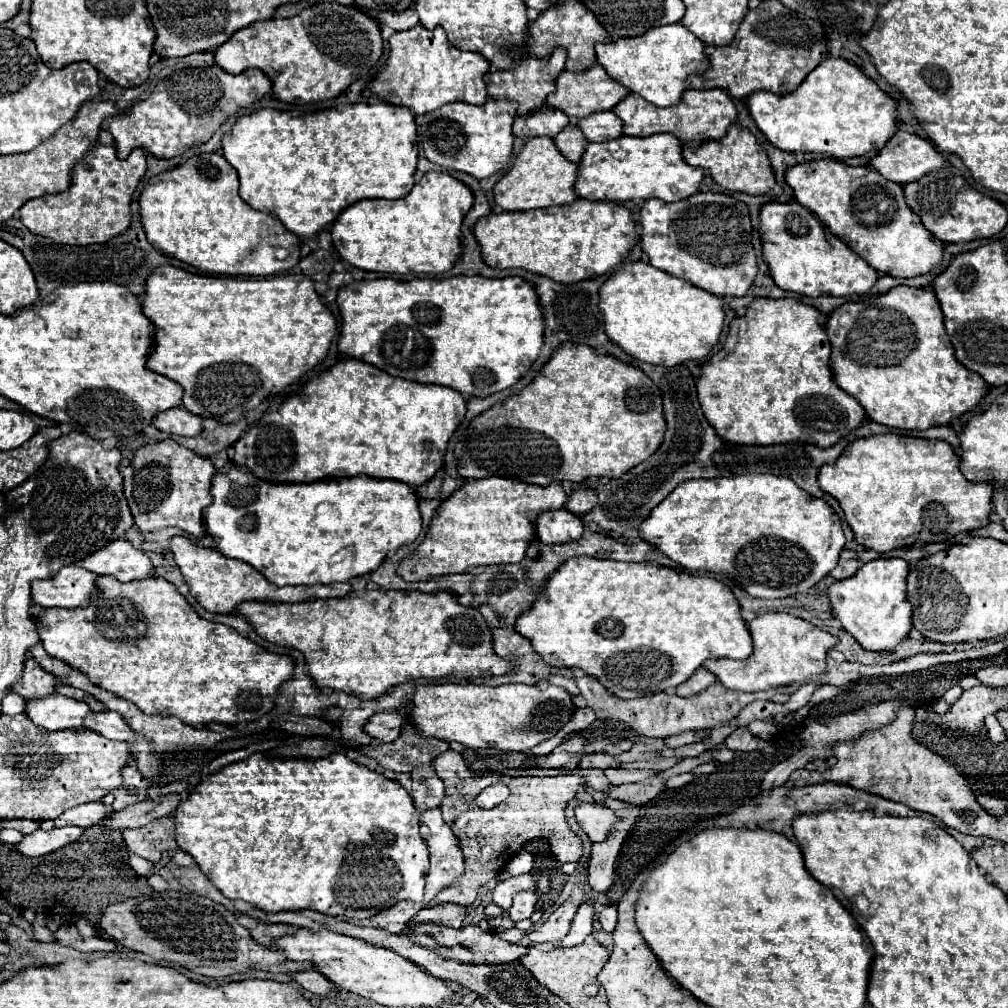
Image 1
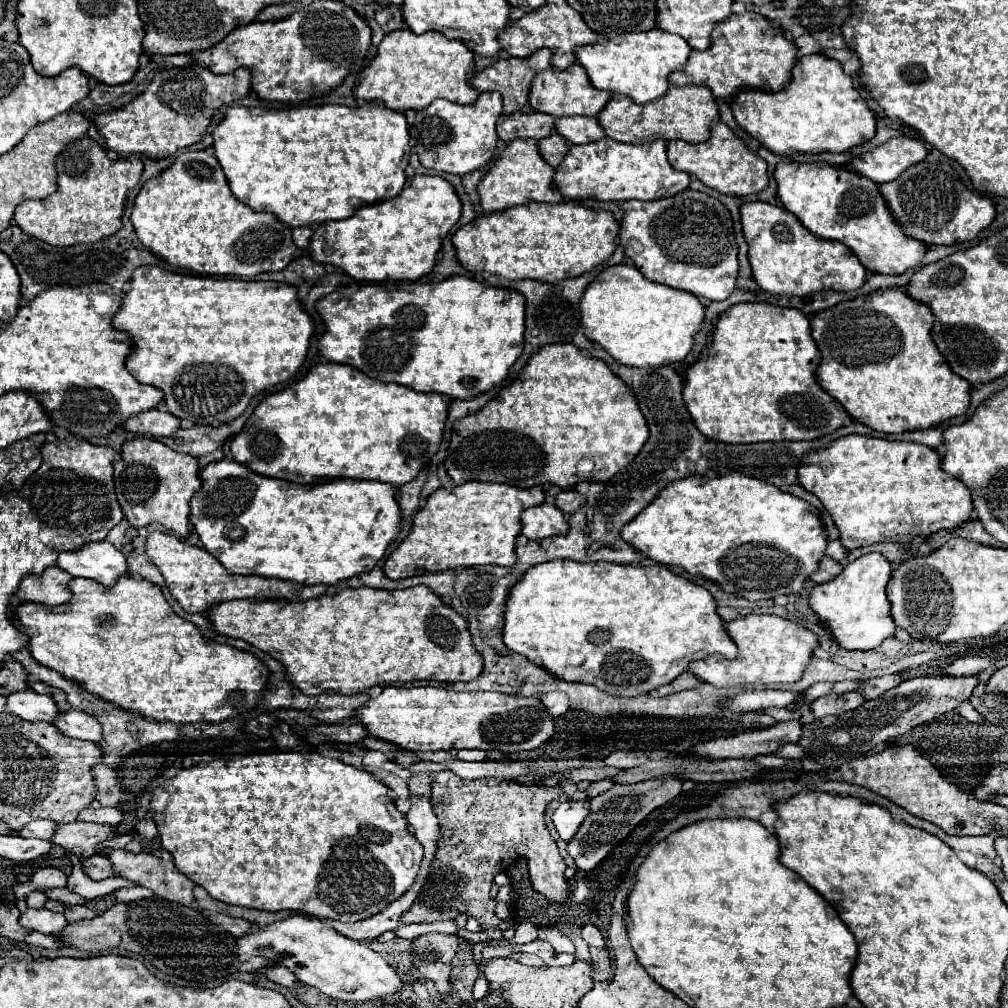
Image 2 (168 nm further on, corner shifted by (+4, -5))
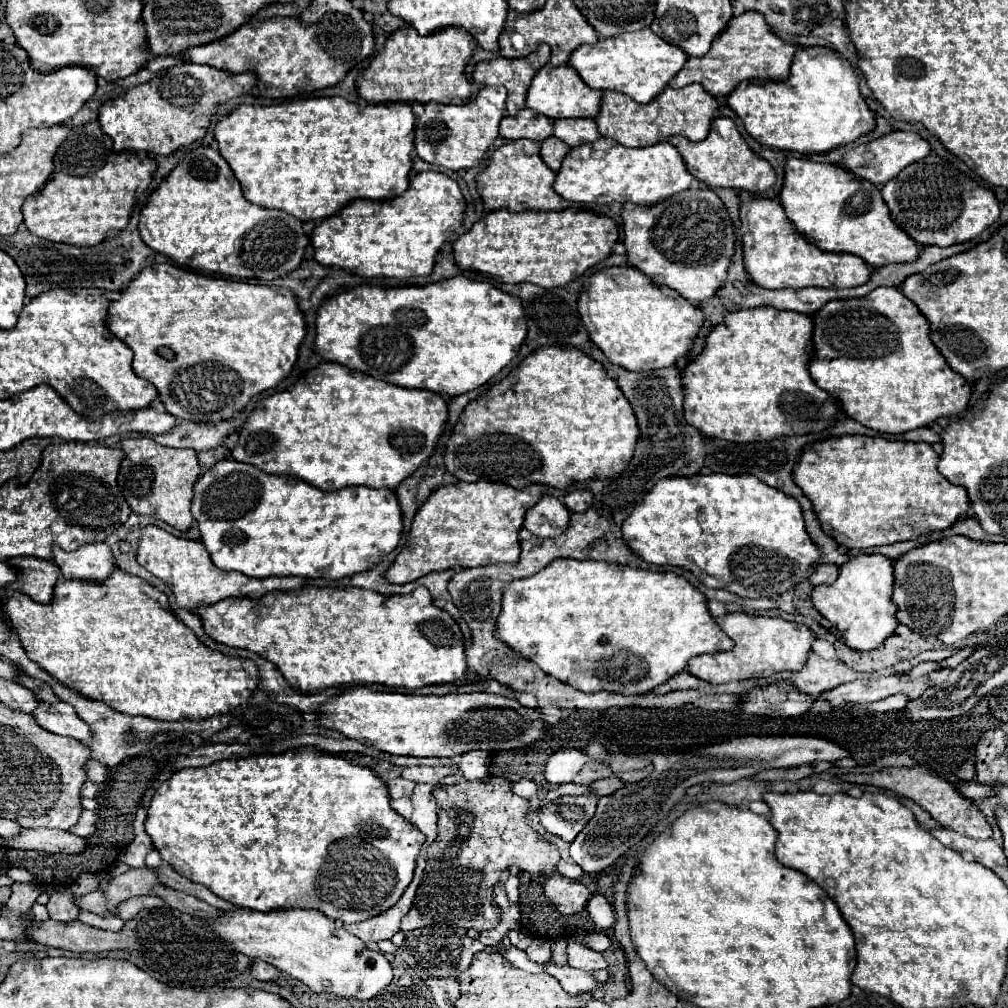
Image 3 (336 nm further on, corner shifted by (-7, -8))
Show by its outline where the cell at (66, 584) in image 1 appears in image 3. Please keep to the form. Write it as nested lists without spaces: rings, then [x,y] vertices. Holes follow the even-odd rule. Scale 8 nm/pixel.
[[[23,557],[11,561],[19,571],[21,577],[11,585],[13,591],[21,591],[29,595],[37,603],[51,603],[53,601],[53,589],[57,579],[61,577],[59,567],[51,561]]]

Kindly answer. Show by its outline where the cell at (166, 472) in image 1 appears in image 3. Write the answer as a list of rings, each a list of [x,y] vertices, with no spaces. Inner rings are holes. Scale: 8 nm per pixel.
[[[149,437],[123,439],[121,449],[125,453],[125,459],[121,461],[121,471],[117,481],[129,507],[137,515],[157,517],[179,531],[187,531],[193,523],[191,515],[193,487],[201,475],[197,453],[191,449],[163,447]]]

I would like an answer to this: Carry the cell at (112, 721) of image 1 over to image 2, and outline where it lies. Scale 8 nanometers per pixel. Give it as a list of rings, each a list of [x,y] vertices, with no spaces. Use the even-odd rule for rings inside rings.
[[[68,710],[60,712],[56,716],[56,722],[52,722],[64,736],[78,738],[78,740],[88,740],[88,742],[100,742],[102,740],[102,728],[96,718],[90,714],[78,712],[78,710]]]

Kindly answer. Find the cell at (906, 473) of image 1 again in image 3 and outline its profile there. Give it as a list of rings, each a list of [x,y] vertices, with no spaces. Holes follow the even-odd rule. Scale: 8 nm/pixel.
[[[843,435],[809,445],[799,455],[795,483],[817,509],[821,527],[847,549],[867,549],[899,541],[927,537],[933,531],[945,531],[971,509],[967,489],[949,483],[937,471],[939,455],[929,443],[887,441],[881,437]]]

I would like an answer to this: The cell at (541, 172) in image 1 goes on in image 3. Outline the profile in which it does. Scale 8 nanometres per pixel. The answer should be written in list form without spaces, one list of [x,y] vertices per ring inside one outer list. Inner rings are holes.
[[[519,139],[495,149],[485,171],[477,177],[477,189],[487,211],[495,209],[559,211],[563,199],[559,197],[559,193],[555,193],[553,181],[555,181],[555,171],[551,171],[543,163],[539,155],[539,143],[531,139]]]

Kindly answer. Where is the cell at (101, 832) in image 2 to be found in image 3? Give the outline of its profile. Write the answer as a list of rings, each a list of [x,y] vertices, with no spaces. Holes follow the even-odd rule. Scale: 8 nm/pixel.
[[[23,829],[19,839],[7,839],[7,847],[47,853],[81,853],[87,847],[87,839],[63,829]]]

